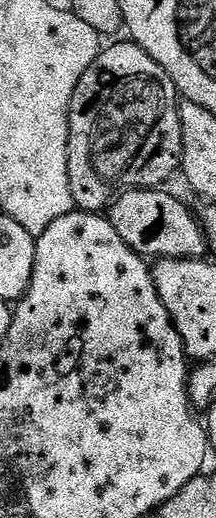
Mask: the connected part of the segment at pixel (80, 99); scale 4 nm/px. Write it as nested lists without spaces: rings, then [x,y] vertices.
[[[133,41],[125,42],[114,43],[111,47],[109,44],[99,51],[88,73],[80,77],[76,93],[72,93],[68,181],[72,185],[75,208],[79,211],[102,213],[124,191],[134,191],[138,187],[161,188],[173,175],[179,174],[182,166],[180,96],[176,85],[143,47]]]

